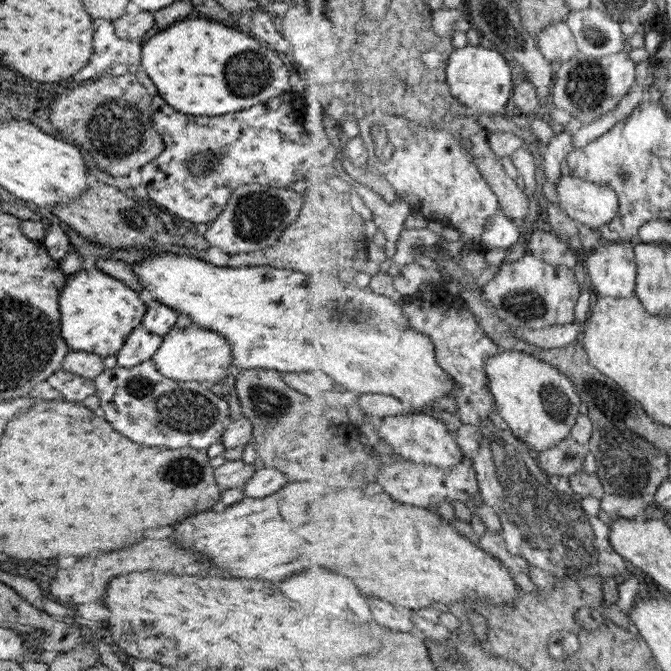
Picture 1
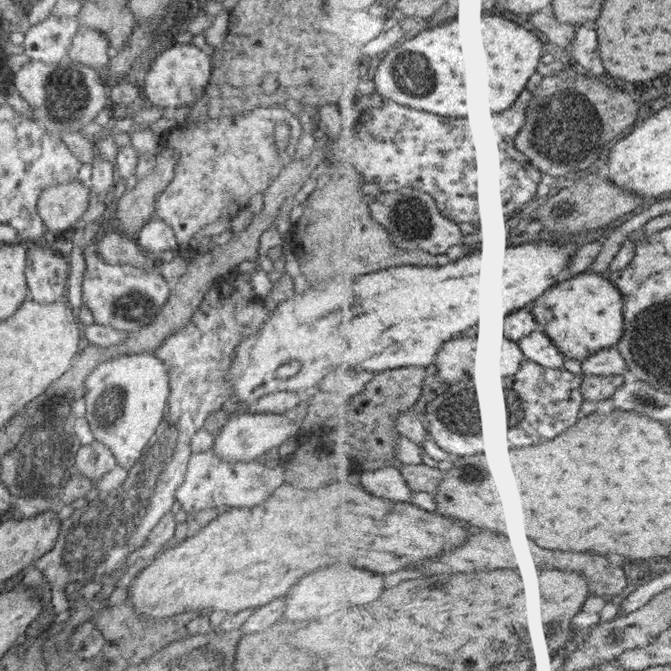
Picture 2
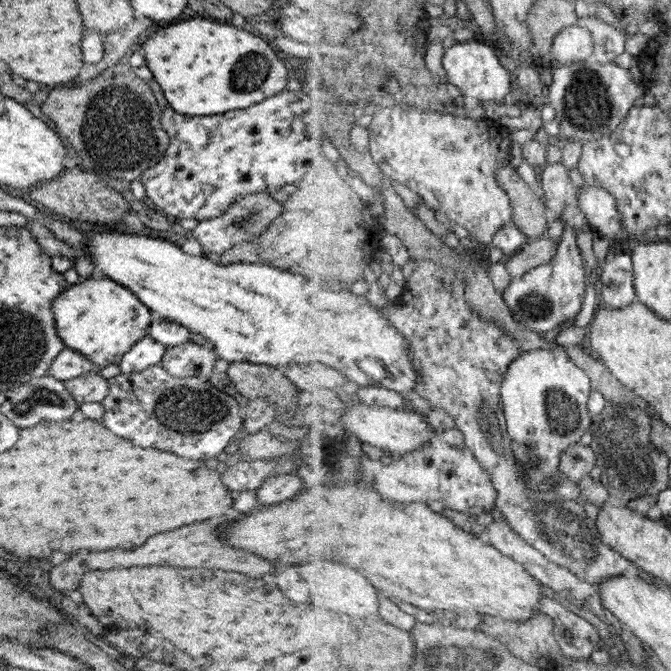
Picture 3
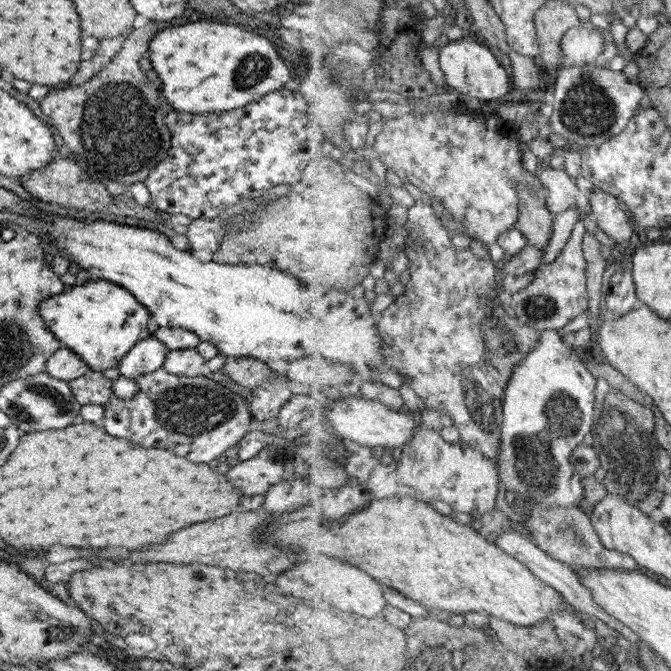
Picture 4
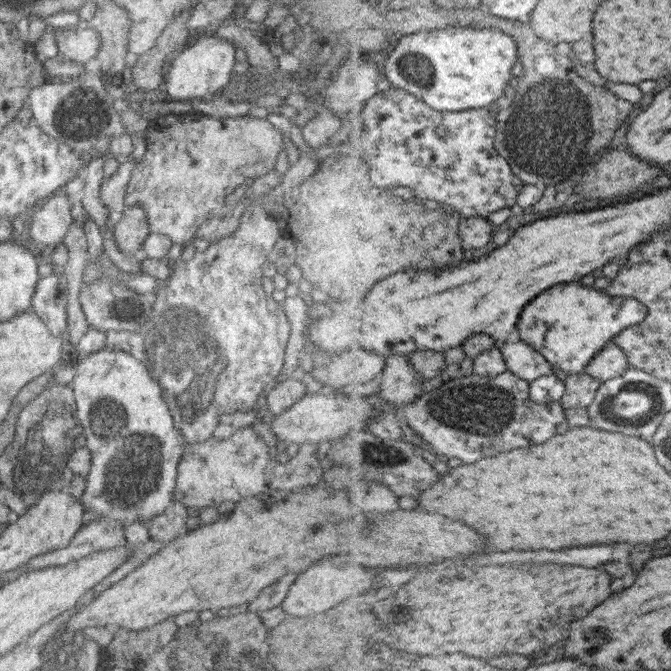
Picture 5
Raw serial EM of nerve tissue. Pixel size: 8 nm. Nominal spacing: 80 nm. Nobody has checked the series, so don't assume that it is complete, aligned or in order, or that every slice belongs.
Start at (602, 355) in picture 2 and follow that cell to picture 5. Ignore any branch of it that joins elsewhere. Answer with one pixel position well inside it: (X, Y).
(610, 363)

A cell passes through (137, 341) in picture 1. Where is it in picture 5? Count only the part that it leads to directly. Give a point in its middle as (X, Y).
(522, 360)

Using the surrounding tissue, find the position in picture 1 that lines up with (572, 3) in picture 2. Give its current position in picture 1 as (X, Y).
(111, 5)

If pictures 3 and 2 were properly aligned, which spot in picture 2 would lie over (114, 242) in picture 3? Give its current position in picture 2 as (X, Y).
(568, 241)

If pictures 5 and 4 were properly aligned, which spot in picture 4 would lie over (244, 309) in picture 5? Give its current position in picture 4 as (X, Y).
(426, 309)

